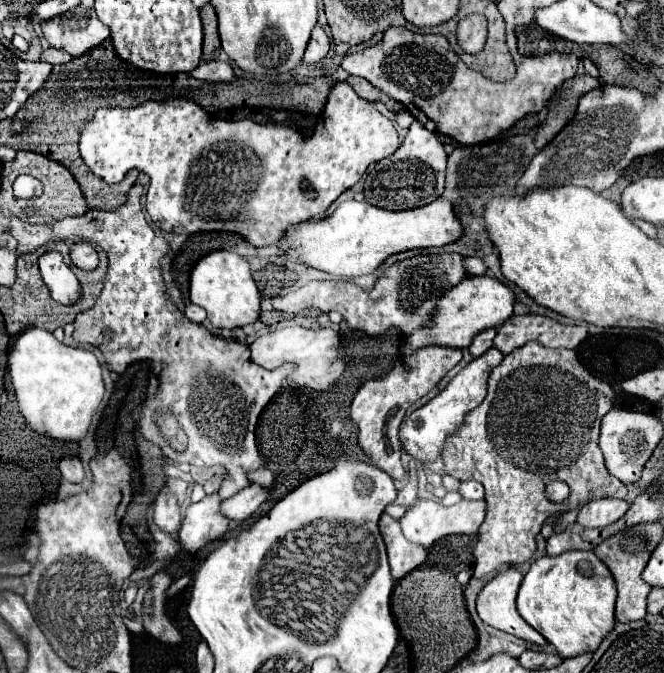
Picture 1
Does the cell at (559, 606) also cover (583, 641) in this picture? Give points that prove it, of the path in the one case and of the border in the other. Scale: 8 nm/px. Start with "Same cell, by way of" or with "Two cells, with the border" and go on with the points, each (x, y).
Same cell, by way of (562, 621)

